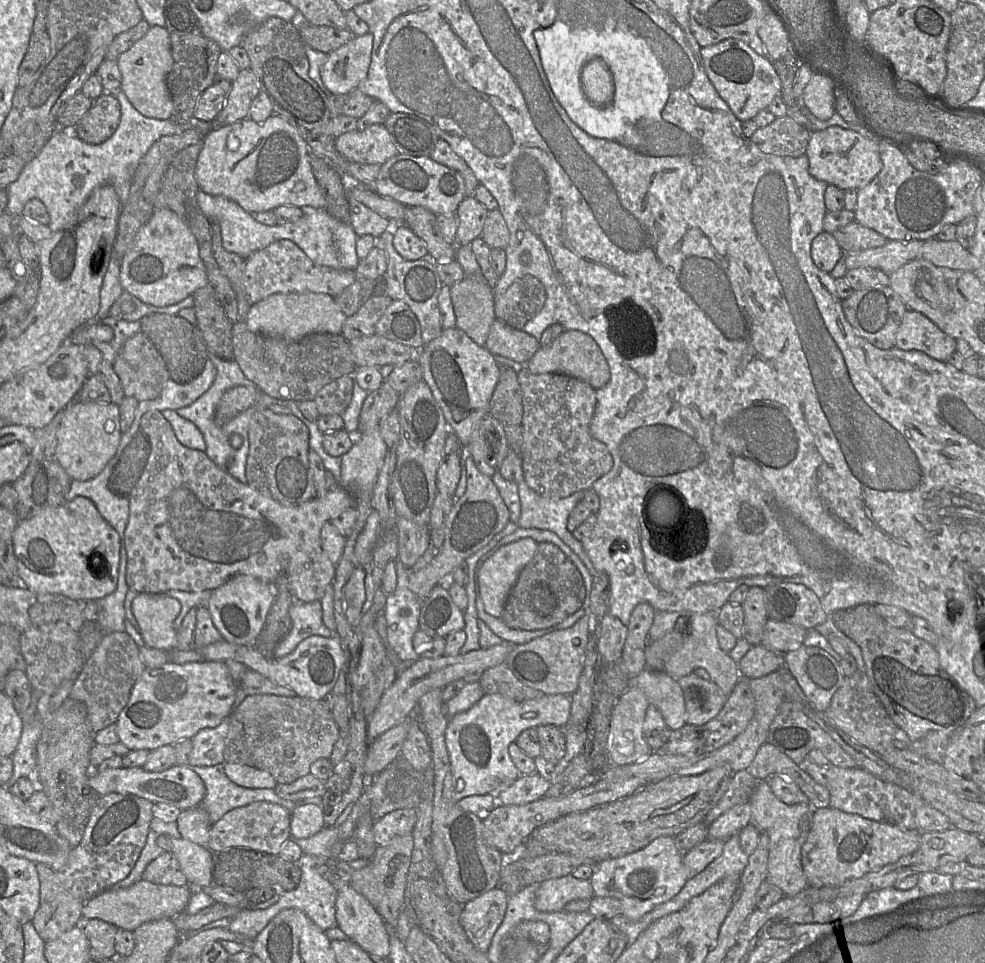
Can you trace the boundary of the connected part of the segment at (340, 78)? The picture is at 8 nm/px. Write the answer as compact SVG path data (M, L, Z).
M373 34L355 36L330 52L320 69L323 83L333 94L348 93L367 77L373 49Z

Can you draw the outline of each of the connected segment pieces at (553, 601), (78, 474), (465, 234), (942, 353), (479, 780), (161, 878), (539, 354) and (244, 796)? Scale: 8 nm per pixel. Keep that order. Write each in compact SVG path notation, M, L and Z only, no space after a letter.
M540 542L530 562L513 585L501 616L503 622L517 630L540 630L561 623L583 604L585 585L581 573L570 558L555 544Z
M71 402L64 410L57 432L55 460L72 480L87 481L99 475L114 457L121 441L119 405Z
M466 196L455 213L458 221L456 245L471 244L474 239L481 237L488 213L489 211L474 196Z
M907 310L896 333L895 347L921 351L938 361L947 361L956 351L956 340L924 314Z
M485 694L467 711L448 720L446 746L455 781L456 803L468 796L495 794L512 784L522 774L513 763L508 746L522 731L551 724L564 729L570 717L571 695L543 694L517 702L501 694Z
M164 852L151 861L144 870L142 879L161 885L187 886L189 884L173 852Z
M564 330L551 344L540 347L526 367L533 374L560 374L577 378L594 390L604 387L610 379L608 362L600 347L590 335L578 330Z
M224 764L195 766L192 769L200 776L206 795L200 806L208 813L212 824L230 810L257 801L279 804L291 814L299 804L280 798L275 789L246 788L231 781L224 771Z

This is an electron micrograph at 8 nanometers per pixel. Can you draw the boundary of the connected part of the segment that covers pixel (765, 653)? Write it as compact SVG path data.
M761 644L752 646L738 662L741 678L755 679L783 668L784 654L766 649Z

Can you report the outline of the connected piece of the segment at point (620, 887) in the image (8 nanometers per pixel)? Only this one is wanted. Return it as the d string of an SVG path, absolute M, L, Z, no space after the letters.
M672 836L658 837L638 851L595 864L590 878L594 896L618 899L623 907L622 915L631 920L640 919L657 905L673 898L687 880L683 853Z

